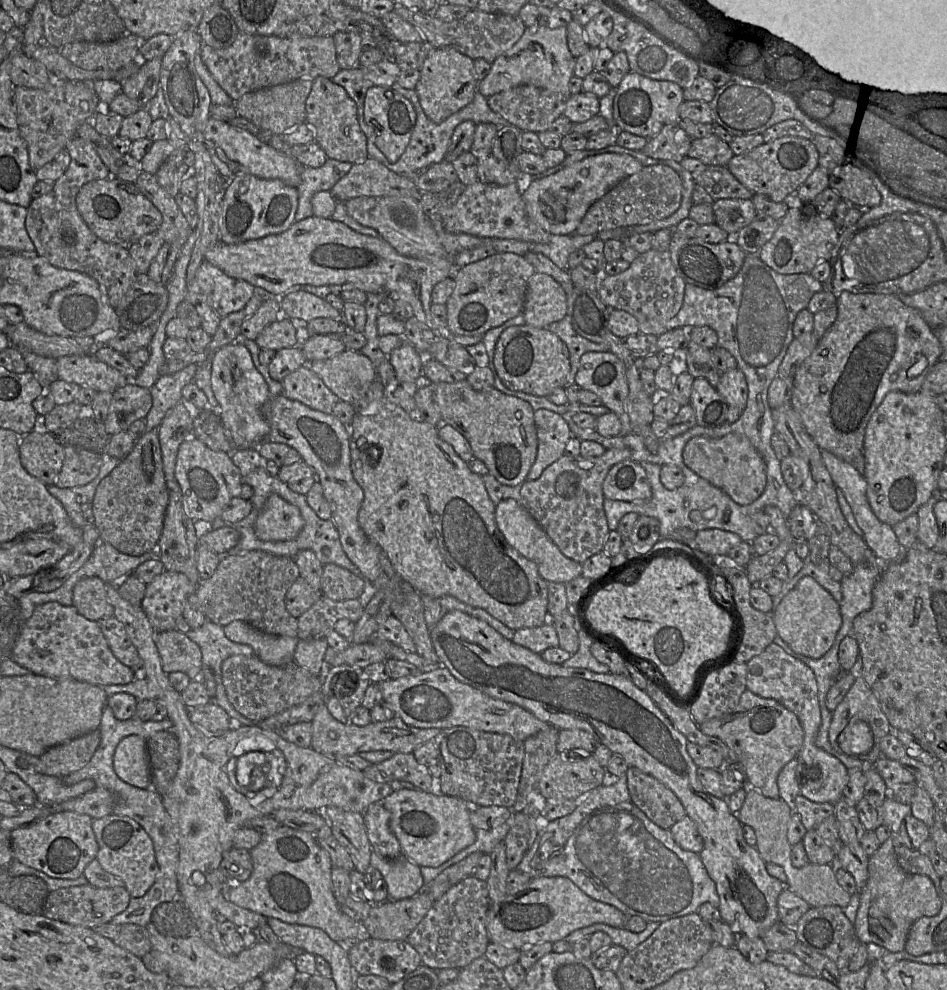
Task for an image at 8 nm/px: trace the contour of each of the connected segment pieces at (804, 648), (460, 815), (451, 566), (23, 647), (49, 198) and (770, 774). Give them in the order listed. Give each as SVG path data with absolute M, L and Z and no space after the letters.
M805 576L781 600L772 613L777 634L793 651L818 659L832 646L842 624L839 603L815 579Z
M400 788L383 800L383 806L390 812L390 827L400 843L402 855L420 867L438 867L476 840L475 829L470 822L472 806L459 797Z
M387 393L380 400L380 408L372 415L356 413L349 425L350 469L355 481L363 490L363 501L358 511L358 523L364 534L386 553L394 570L420 594L432 598L452 596L475 608L481 608L508 628L516 631L540 627L548 621L548 582L539 574L537 565L512 548L495 521L495 505L485 488L482 476L472 472L454 449L438 436L438 427L420 421L404 411Z
M47 602L34 609L19 630L11 651L11 659L37 675L72 678L97 686L125 685L136 680L135 673L112 653L97 621L86 619L73 605L63 606L58 602Z
M75 136L70 139L65 149L69 152L71 162L63 175L55 181L50 192L31 201L26 216L26 230L35 245L35 255L45 258L55 267L78 271L93 278L102 287L109 304L116 309L137 278L136 263L126 247L104 242L97 237L83 220L76 205L76 196L83 185L95 180L108 179L111 174L94 147L81 137Z
M745 689L744 692L741 694L740 699L737 705L731 710L726 712L725 714L721 715L720 717L710 719L702 724L699 724L700 730L709 736L714 736L721 739L731 750L732 752L732 760L727 761L738 761L744 765L746 770L746 781L750 784L751 787L754 787L758 790L761 794L766 797L770 797L772 799L780 798L780 793L778 789L777 778L781 771L781 769L792 759L796 758L799 752L801 751L803 740L804 740L804 731L800 724L798 717L789 709L785 708L782 704L778 701L771 699L771 698L763 698L760 697L748 689Z

